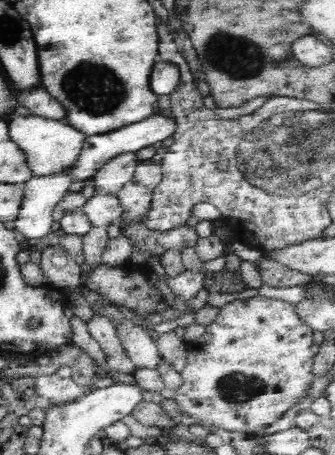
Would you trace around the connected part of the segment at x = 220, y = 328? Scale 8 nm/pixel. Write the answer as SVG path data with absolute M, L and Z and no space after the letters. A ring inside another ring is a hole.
M259 294L249 299L230 301L230 303L226 303L226 305L219 308L219 312L214 318L214 321L206 325L205 333L200 336L199 339L188 343L186 365L184 365L184 369L182 369L182 373L180 374L182 385L176 389L176 395L174 395L173 400L180 406L180 409L184 413L190 415L199 425L205 427L214 425L214 427L226 429L226 431L246 433L254 436L264 431L264 429L272 425L274 421L278 421L280 417L284 417L284 413L286 413L288 409L292 409L296 403L302 403L304 399L308 398L309 389L317 377L317 374L313 372L315 354L310 350L310 347L313 345L312 332L313 329L311 326L306 325L305 321L302 321L301 317L298 315L297 306L287 303L286 301L266 298Z

